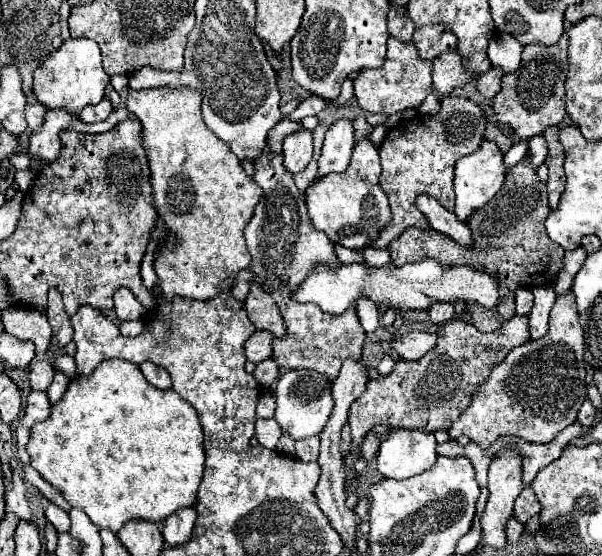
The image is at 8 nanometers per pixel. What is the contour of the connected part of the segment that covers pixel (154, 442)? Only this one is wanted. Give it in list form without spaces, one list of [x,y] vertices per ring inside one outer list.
[[[107,359],[91,375],[75,377],[69,383],[63,399],[51,407],[49,419],[33,425],[33,431],[31,431],[31,437],[29,437],[29,443],[27,443],[27,453],[31,457],[31,467],[37,469],[47,483],[51,483],[55,489],[59,489],[71,507],[83,509],[87,513],[87,517],[99,529],[107,527],[113,533],[117,533],[125,523],[135,521],[135,519],[159,523],[159,521],[165,521],[169,515],[173,515],[179,509],[193,507],[195,501],[197,501],[197,489],[199,489],[199,483],[201,483],[203,471],[205,471],[205,465],[203,465],[205,463],[203,427],[201,427],[201,423],[197,419],[197,411],[193,411],[191,403],[185,403],[185,399],[181,399],[177,395],[177,391],[173,391],[173,389],[157,389],[151,383],[147,383],[147,379],[141,375],[139,367],[135,363],[127,363],[125,359]]]

